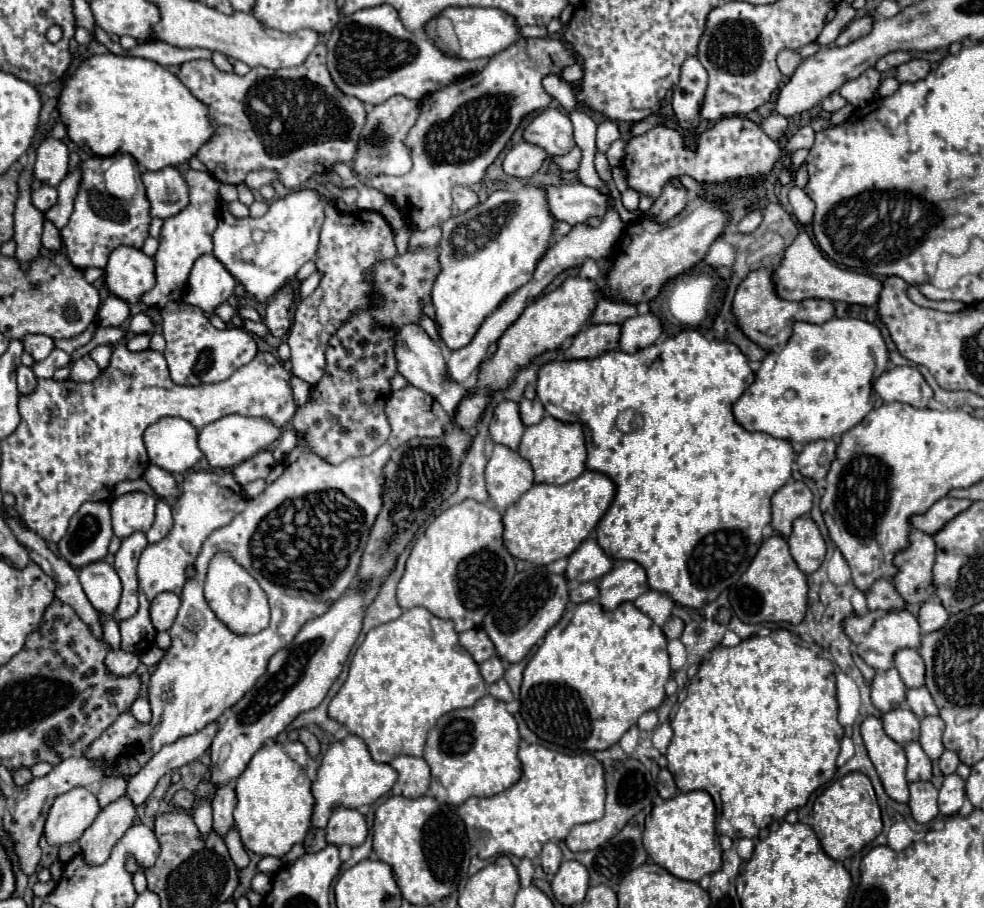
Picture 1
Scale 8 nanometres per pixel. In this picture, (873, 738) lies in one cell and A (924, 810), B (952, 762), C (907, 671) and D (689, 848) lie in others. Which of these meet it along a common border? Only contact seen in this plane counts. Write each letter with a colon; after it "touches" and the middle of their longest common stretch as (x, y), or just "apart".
A: touches (909, 793)
B: apart
C: apart
D: apart

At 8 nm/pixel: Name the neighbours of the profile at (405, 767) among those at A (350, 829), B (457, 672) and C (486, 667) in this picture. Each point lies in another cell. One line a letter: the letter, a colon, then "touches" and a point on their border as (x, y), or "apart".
A: apart
B: touches (406, 754)
C: apart

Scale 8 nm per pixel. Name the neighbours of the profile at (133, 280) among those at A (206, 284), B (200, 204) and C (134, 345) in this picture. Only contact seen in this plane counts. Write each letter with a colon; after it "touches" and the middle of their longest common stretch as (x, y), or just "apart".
A: apart
B: touches (154, 276)
C: apart

